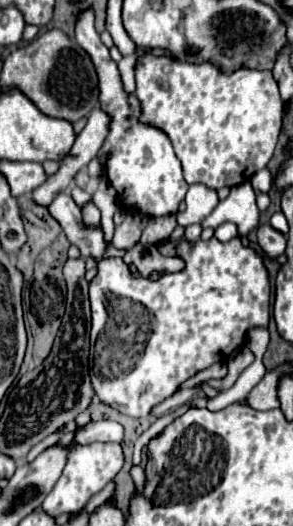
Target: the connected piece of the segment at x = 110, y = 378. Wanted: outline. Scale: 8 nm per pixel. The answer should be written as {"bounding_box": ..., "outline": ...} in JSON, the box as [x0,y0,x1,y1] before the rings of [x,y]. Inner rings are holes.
{"bounding_box":[47,193,271,417],"outline":[[[67,193],[57,195],[57,197],[51,201],[51,205],[47,205],[47,211],[59,221],[59,225],[63,227],[67,239],[69,239],[73,245],[77,245],[77,247],[81,249],[83,257],[95,257],[95,259],[99,259],[97,277],[91,281],[91,287],[89,287],[89,299],[91,299],[91,311],[93,311],[91,351],[95,353],[95,355],[93,355],[93,385],[95,385],[95,393],[99,395],[99,399],[101,399],[103,403],[107,403],[107,405],[119,409],[121,413],[125,413],[125,415],[129,415],[129,417],[147,417],[147,415],[151,413],[151,409],[153,409],[155,405],[159,405],[161,401],[165,401],[167,397],[171,397],[171,395],[177,391],[177,387],[179,387],[185,379],[189,379],[189,377],[195,375],[197,371],[201,371],[201,369],[205,369],[205,367],[209,367],[209,365],[213,365],[213,363],[217,363],[217,361],[227,361],[229,355],[245,343],[245,335],[247,335],[249,329],[253,329],[253,327],[267,327],[267,323],[269,323],[269,297],[271,297],[267,269],[265,269],[261,257],[259,257],[251,247],[243,247],[243,243],[241,243],[239,237],[235,237],[235,239],[231,239],[231,241],[227,241],[227,243],[221,243],[221,241],[217,241],[215,237],[209,239],[209,241],[201,241],[201,239],[199,239],[193,247],[189,247],[189,243],[183,239],[183,241],[177,245],[177,255],[185,259],[185,271],[181,271],[181,273],[169,273],[169,275],[163,275],[157,283],[149,283],[149,279],[145,279],[145,277],[133,277],[133,275],[127,271],[127,265],[125,265],[119,257],[115,257],[115,259],[101,259],[101,257],[103,257],[103,251],[105,251],[103,231],[81,231],[81,209],[77,207],[77,203],[73,203],[71,195],[67,195]],[[123,301],[125,301],[127,305],[123,305],[123,309],[119,307],[119,311],[117,311],[115,305],[117,305],[117,303],[123,303]]]}

